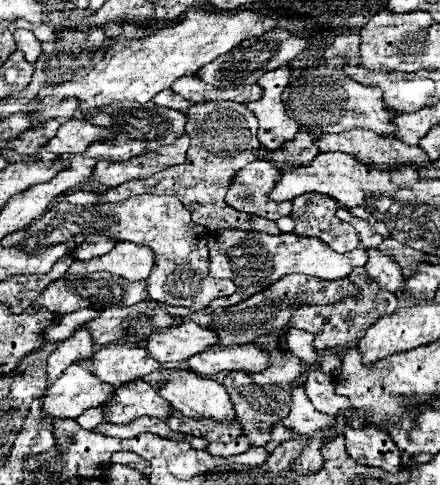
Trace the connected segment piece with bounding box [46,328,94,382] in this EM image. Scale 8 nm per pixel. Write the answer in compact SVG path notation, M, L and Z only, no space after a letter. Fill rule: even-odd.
M80 328L78 332L74 332L68 340L60 342L60 348L56 348L50 358L48 358L48 382L56 382L62 372L72 366L72 364L80 364L84 360L90 360L94 352L94 342L88 330Z

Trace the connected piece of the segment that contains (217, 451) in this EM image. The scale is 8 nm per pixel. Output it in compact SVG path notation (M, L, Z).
M238 436L234 440L230 440L228 444L208 444L208 448L206 448L206 452L210 452L212 456L224 456L224 458L242 454L246 450L250 450L250 444L248 444L248 440L244 440L244 436Z

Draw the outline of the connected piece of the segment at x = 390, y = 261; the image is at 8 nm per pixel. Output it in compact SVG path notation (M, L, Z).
M364 248L368 252L366 272L380 284L380 288L388 288L390 292L396 292L402 286L402 270L396 264L394 258L382 254L378 248Z

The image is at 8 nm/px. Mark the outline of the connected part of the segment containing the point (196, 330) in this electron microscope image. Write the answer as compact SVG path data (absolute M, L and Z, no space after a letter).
M192 320L182 322L182 326L172 326L154 332L148 338L148 350L160 364L188 360L190 356L216 344L218 344L216 332L202 328Z

